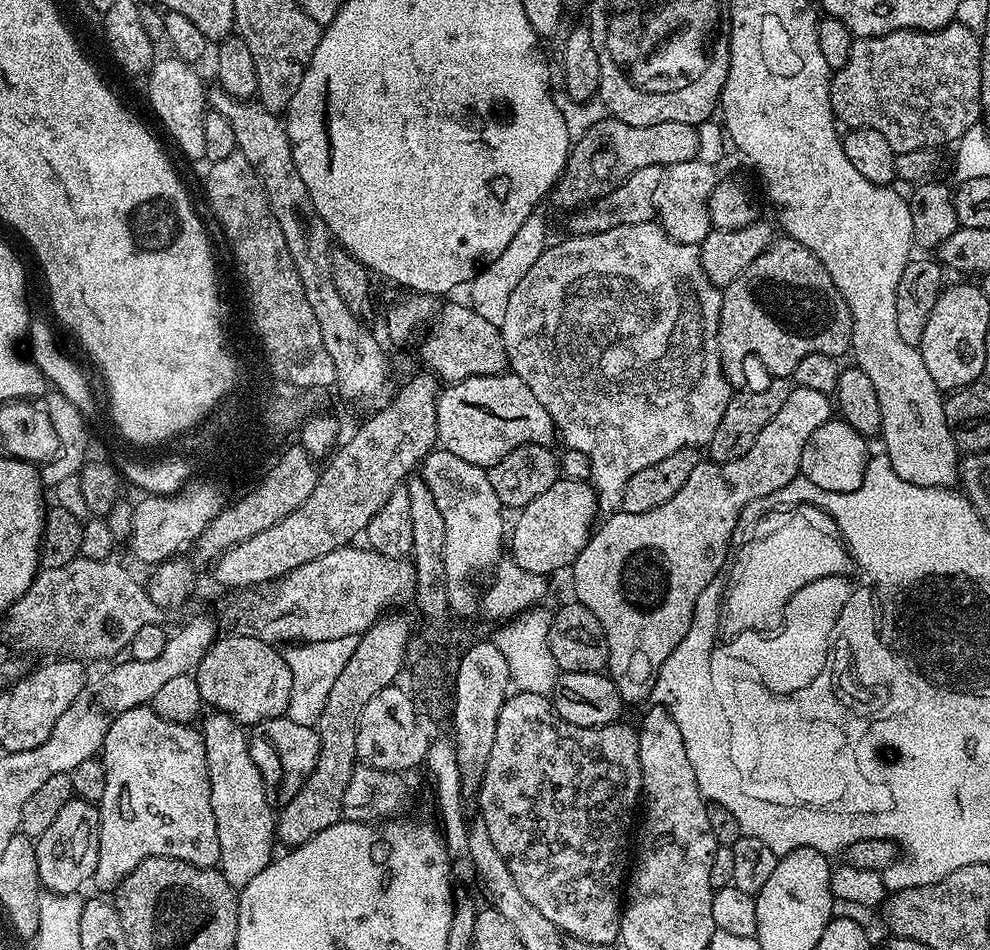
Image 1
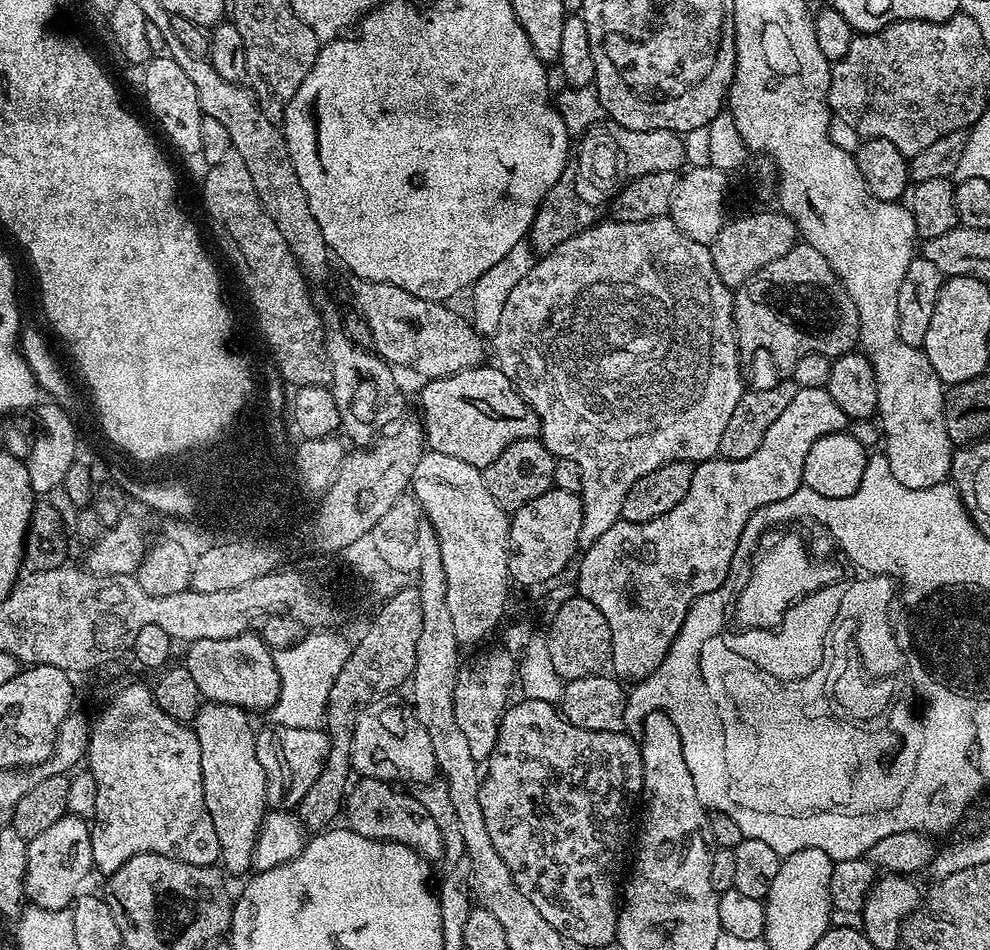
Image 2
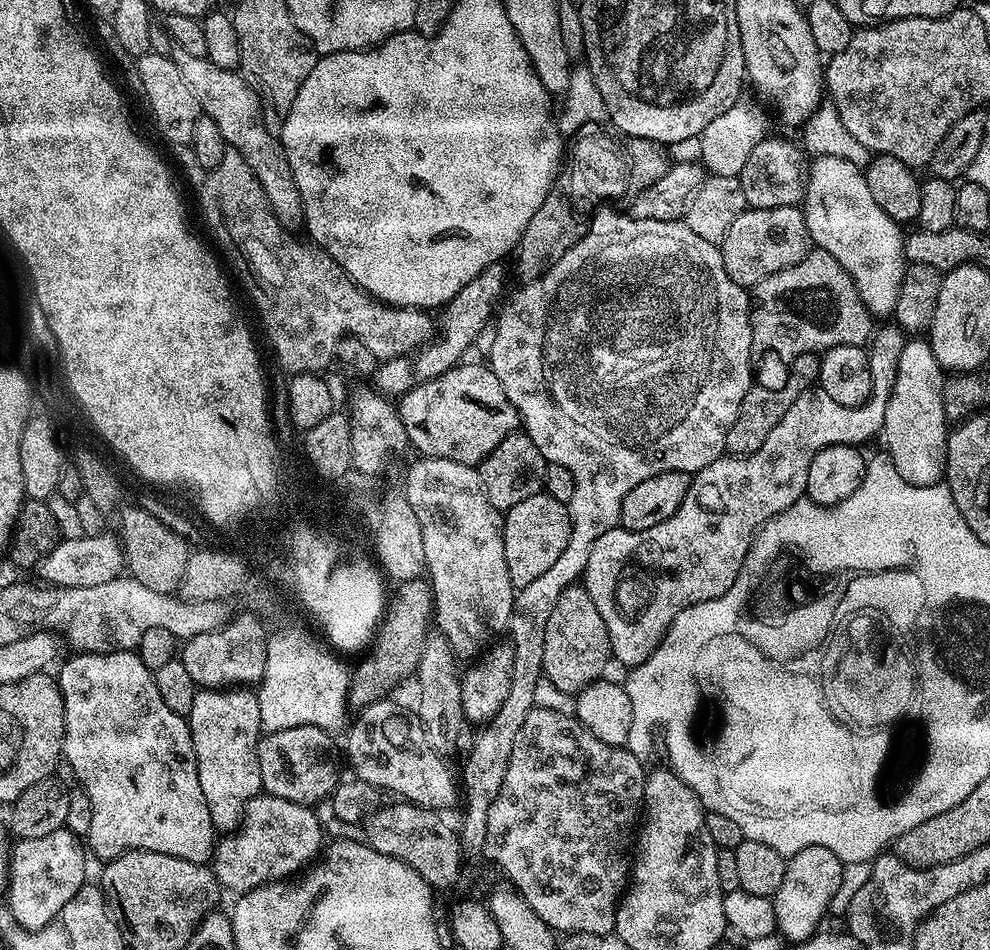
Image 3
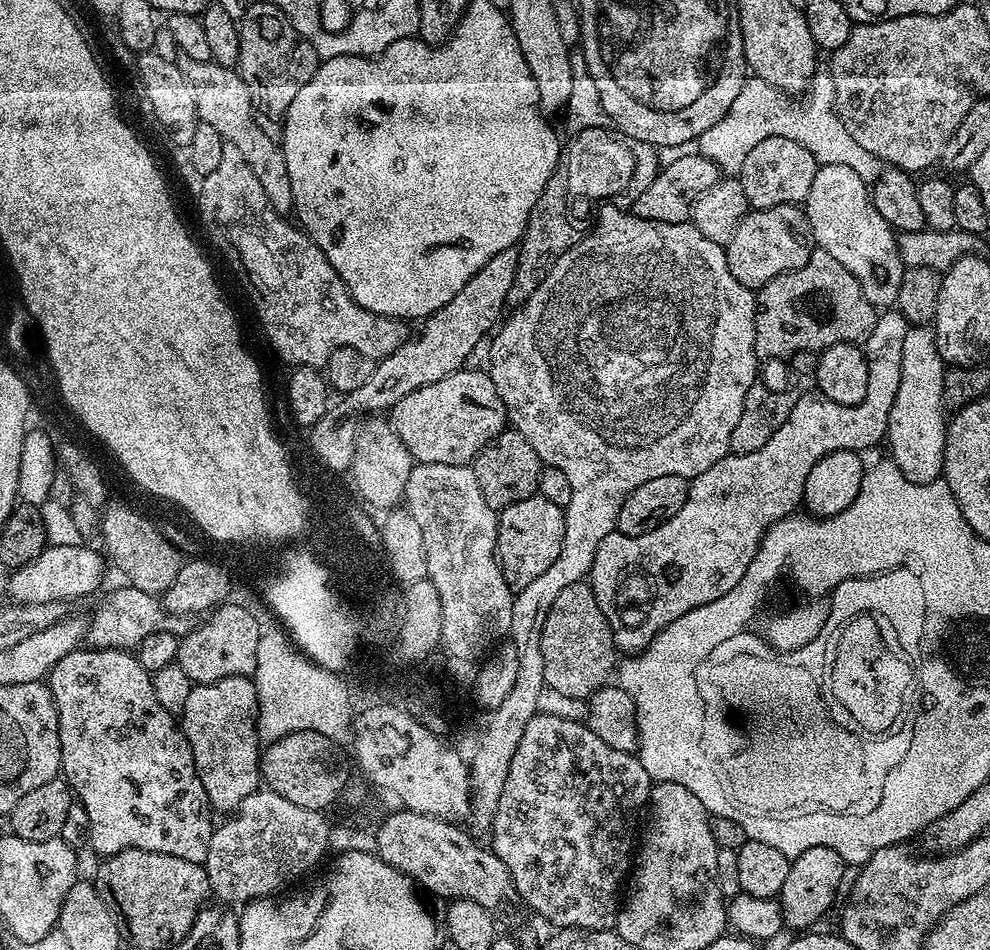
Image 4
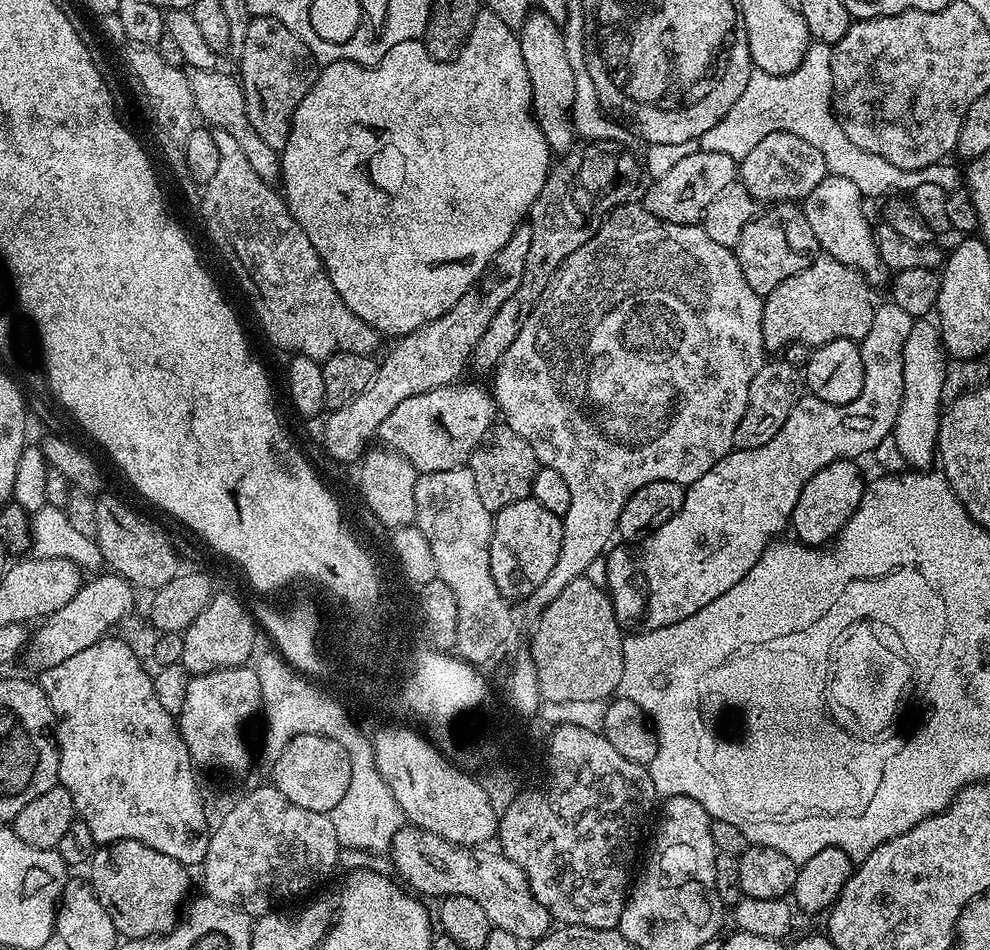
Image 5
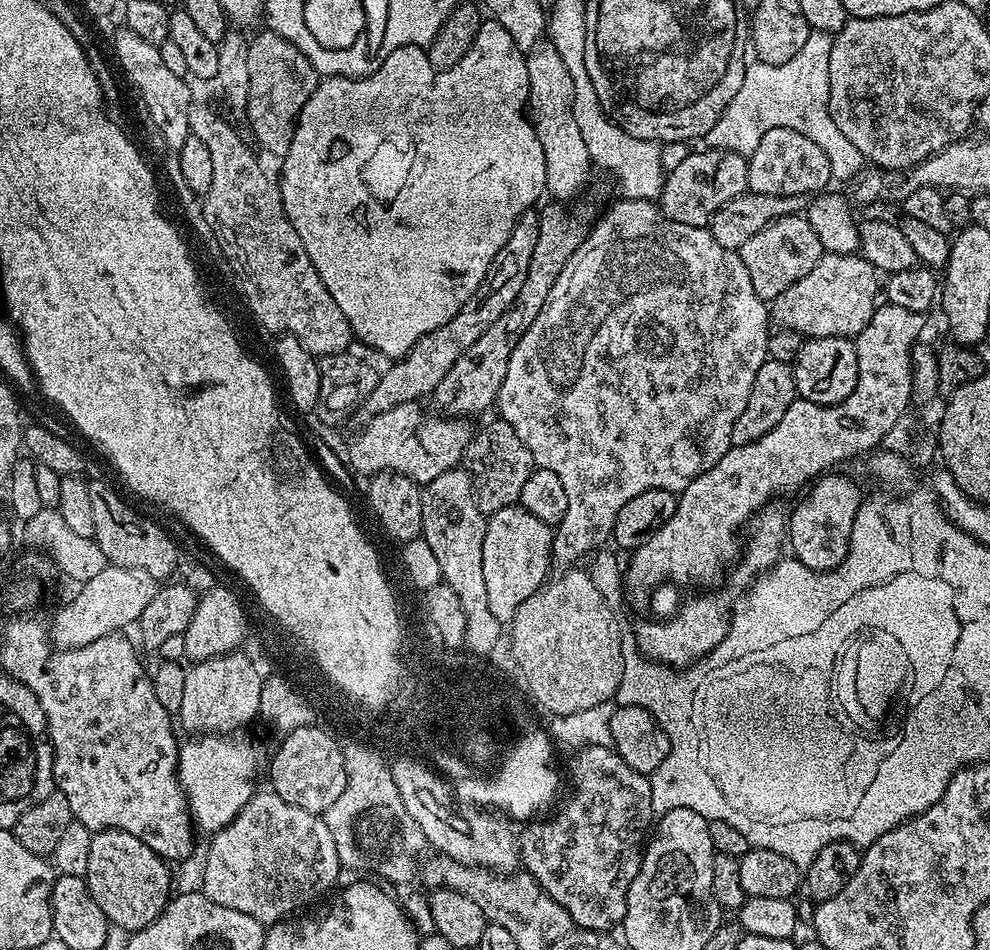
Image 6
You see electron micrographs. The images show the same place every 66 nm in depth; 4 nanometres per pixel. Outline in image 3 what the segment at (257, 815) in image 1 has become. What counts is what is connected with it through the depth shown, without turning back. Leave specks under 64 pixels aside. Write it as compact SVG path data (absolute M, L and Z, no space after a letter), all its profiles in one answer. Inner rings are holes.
M214 688L197 691L186 719L194 742L198 786L202 786L202 798L206 798L212 824L217 833L232 834L244 818L244 808L261 795L264 787L256 749L262 735L256 692Z

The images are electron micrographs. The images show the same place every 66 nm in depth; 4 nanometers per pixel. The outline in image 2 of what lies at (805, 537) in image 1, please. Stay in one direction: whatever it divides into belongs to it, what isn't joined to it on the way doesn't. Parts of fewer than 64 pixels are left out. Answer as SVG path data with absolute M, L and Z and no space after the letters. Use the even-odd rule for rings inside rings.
M784 540L780 548L768 552L768 556L760 560L760 568L756 568L756 576L752 576L752 584L748 584L748 592L744 592L740 601L740 620L750 625L775 624L788 600L796 600L800 592L808 592L808 588L823 584L824 580L831 580L832 576L836 576L836 568L816 568L816 564L808 564L804 548L800 548L796 540Z

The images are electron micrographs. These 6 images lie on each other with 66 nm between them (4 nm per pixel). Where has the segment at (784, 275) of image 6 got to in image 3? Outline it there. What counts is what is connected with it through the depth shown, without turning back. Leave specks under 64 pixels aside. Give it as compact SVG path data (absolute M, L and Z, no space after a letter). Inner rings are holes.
M778 206L774 210L753 208L734 218L730 230L726 230L726 238L718 247L722 254L722 266L726 266L726 274L730 274L738 286L751 290L758 282L762 282L762 278L770 278L770 274L778 274L778 270L786 270L802 262L804 255L810 251L810 237L803 211L799 207Z

